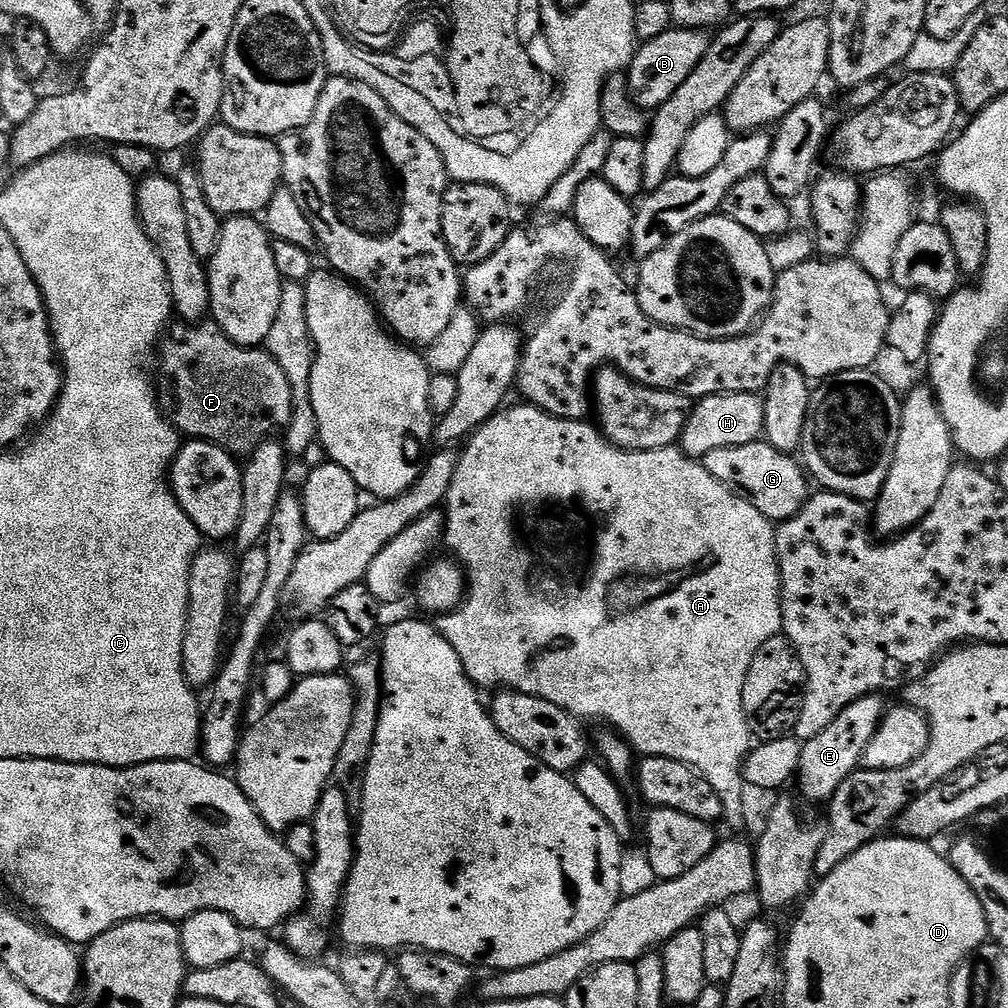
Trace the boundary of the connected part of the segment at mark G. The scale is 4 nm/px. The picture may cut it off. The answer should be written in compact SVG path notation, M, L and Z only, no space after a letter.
M766 442L746 446L726 446L722 450L710 450L702 458L703 466L718 478L731 492L746 497L754 510L762 510L767 520L779 522L794 518L810 495L809 477L795 455L774 450Z

